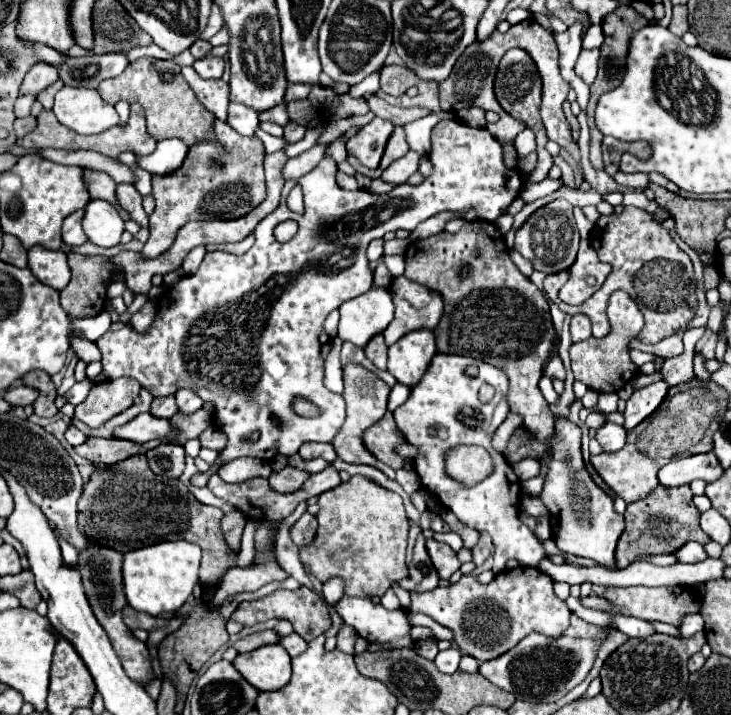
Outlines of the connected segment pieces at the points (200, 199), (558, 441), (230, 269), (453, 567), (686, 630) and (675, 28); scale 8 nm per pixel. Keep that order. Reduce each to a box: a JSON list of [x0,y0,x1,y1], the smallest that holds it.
[[141,121,267,259],[505,417,625,567],[97,119,523,463],[427,539,461,579],[681,615,703,637],[669,5,689,37]]

